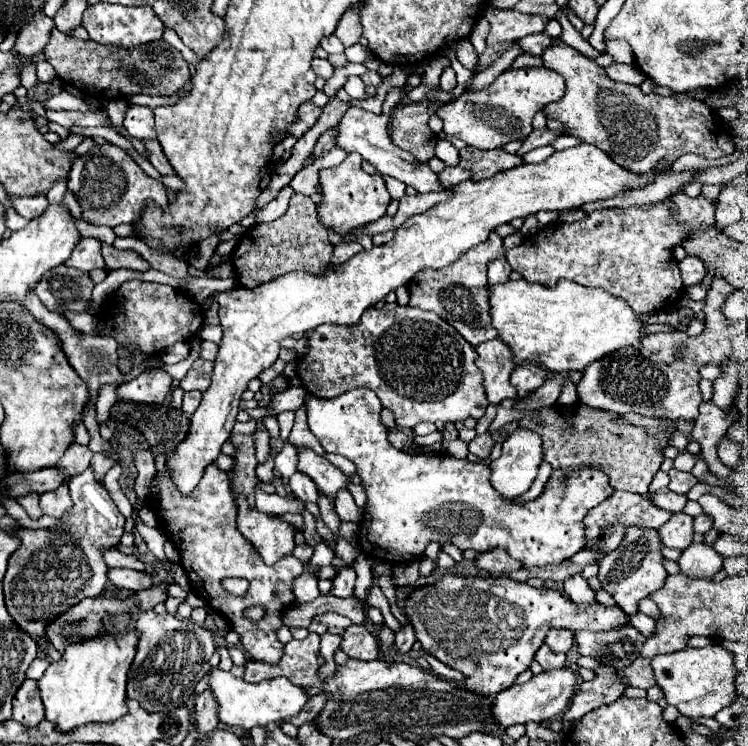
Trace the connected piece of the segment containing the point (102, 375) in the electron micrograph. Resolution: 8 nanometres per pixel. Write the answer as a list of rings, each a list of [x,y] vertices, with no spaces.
[[[31,294],[25,302],[25,308],[29,308],[29,312],[43,324],[47,324],[51,330],[55,330],[63,342],[63,352],[69,360],[69,364],[77,370],[77,374],[85,380],[87,388],[89,388],[89,396],[99,396],[99,388],[103,384],[121,384],[133,378],[133,374],[123,374],[117,368],[117,340],[113,336],[87,336],[81,332],[75,332],[69,324],[69,320],[65,320],[65,316],[59,316],[57,312],[49,312],[43,308],[43,304],[37,300],[35,294]]]

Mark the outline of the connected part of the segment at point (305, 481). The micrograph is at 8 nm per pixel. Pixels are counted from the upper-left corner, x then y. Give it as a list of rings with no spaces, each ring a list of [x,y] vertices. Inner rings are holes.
[[[295,472],[291,478],[289,478],[289,486],[293,490],[293,494],[303,500],[303,502],[319,502],[319,490],[315,488],[315,482],[303,474],[303,472]]]

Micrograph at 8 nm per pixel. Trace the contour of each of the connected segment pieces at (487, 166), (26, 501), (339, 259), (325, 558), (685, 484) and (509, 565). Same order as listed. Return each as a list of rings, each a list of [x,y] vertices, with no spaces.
[[[465,146],[463,150],[459,150],[459,166],[471,172],[473,182],[487,180],[497,172],[515,168],[519,164],[523,164],[523,158],[519,154],[509,154],[503,148],[479,150],[479,148]]]
[[[27,494],[27,496],[19,496],[17,502],[25,508],[25,512],[31,516],[31,518],[39,518],[43,512],[39,508],[39,494]]]
[[[341,242],[335,246],[335,252],[331,256],[331,264],[343,264],[347,260],[351,260],[353,256],[357,256],[359,252],[363,252],[363,246],[359,242]]]
[[[319,542],[319,544],[315,546],[315,552],[313,552],[313,556],[311,556],[311,562],[313,562],[315,566],[327,566],[327,564],[333,562],[333,558],[335,558],[333,548],[331,548],[329,544],[325,544],[325,542]]]
[[[671,470],[669,472],[669,490],[677,492],[677,494],[687,494],[695,484],[697,484],[697,478],[691,474],[691,472],[681,472],[681,470]]]
[[[495,550],[495,552],[485,552],[485,554],[479,554],[475,558],[475,566],[483,572],[489,572],[489,574],[499,574],[499,572],[511,572],[511,570],[517,570],[521,568],[521,562],[513,560],[505,550]]]

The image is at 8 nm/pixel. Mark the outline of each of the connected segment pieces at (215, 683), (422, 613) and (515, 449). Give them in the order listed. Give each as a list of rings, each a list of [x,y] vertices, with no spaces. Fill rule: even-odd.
[[[215,668],[209,678],[209,688],[213,690],[219,702],[219,720],[231,726],[239,726],[243,730],[251,730],[253,726],[267,726],[271,722],[283,722],[301,712],[307,704],[309,694],[301,688],[291,684],[287,678],[273,678],[263,680],[259,684],[249,684],[241,678],[235,678],[231,672],[223,672]]]
[[[445,572],[435,584],[413,588],[405,600],[405,614],[423,650],[469,676],[465,688],[481,694],[509,688],[517,674],[529,668],[551,628],[603,632],[627,624],[621,608],[577,606],[551,588],[533,588],[511,578],[461,576],[453,572]]]
[[[517,428],[505,442],[503,454],[491,462],[491,484],[505,498],[517,498],[529,490],[543,460],[539,434]]]

